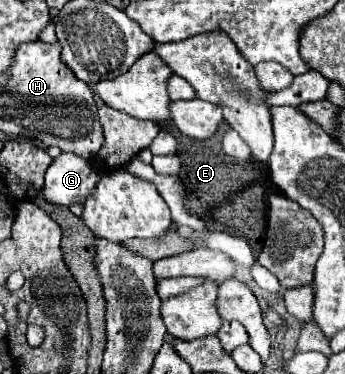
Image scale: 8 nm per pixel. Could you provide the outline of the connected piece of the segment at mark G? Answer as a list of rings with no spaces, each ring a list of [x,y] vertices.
[[[60,154],[46,172],[44,198],[52,204],[70,206],[74,202],[84,202],[92,194],[102,172],[76,154]]]

